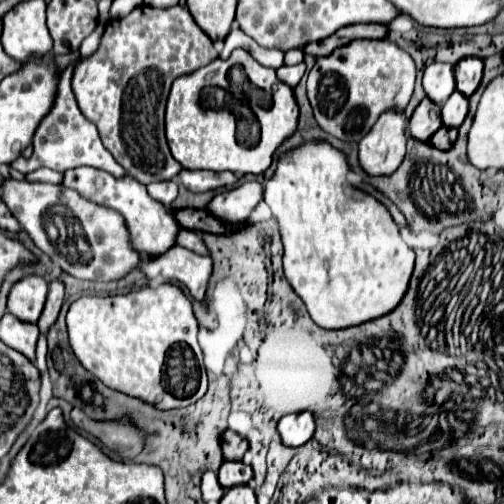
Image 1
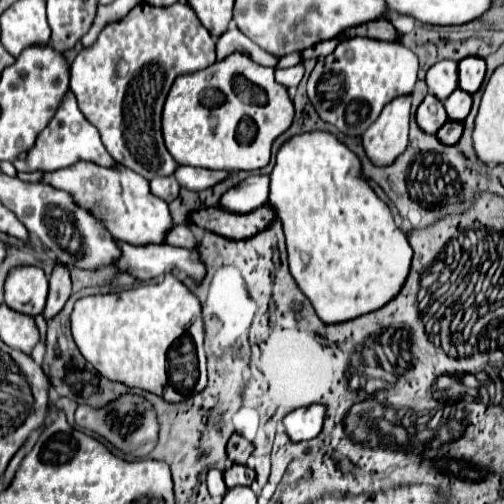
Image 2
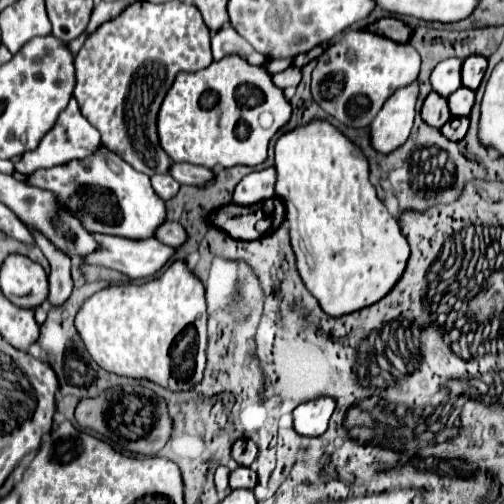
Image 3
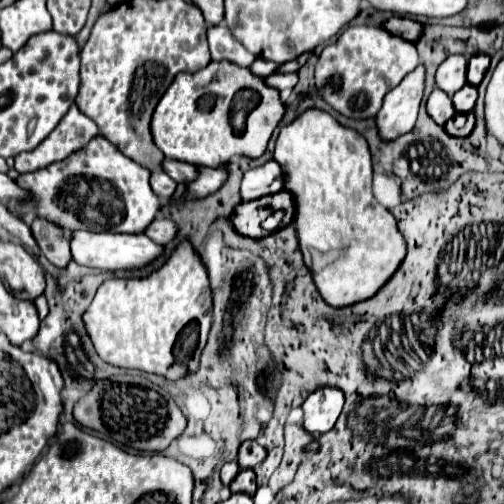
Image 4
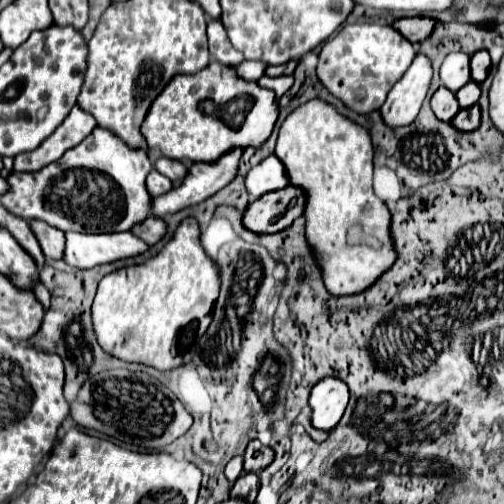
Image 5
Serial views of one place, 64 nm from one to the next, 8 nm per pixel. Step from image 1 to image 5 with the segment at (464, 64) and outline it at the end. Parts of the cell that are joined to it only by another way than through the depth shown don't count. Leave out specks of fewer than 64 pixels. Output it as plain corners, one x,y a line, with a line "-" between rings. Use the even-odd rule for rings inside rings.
486,50
476,52
470,60
470,78
480,84
488,76
488,70
490,70
490,54

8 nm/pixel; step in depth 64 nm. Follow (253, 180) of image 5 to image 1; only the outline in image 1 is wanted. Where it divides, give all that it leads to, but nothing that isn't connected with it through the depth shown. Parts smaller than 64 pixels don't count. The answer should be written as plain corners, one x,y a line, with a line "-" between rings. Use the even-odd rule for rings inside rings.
246,182
236,186
234,190
224,190
216,194
208,202
206,210
210,212
210,216
218,218
224,224
242,224
260,202
262,192
264,188
260,182

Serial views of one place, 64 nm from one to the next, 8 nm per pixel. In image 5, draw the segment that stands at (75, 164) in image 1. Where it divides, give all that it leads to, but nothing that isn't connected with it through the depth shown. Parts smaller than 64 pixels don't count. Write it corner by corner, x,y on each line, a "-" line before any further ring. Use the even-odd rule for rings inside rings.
74,106
70,114
64,118
64,122
54,130
54,134
48,136
48,140
44,140
44,144
40,144
32,152
22,152
14,156
14,170
36,172
48,166
50,162
56,162
60,156
64,156
66,150
74,148
88,134
92,134
94,128
96,128
96,120
88,112

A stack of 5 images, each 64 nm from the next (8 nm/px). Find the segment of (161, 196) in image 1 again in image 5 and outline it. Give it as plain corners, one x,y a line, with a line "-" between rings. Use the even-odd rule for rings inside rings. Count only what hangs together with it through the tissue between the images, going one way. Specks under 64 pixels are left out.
152,170
148,174
148,178
146,178
146,186
148,186
148,192
152,196
162,196
162,194
166,194
172,188
172,182
166,176
162,176
160,172

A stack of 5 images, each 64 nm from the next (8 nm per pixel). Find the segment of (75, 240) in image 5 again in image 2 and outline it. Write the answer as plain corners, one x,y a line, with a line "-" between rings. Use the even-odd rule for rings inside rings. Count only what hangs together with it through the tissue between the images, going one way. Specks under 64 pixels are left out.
120,242
122,258
118,260
120,270
128,270
138,280
152,280
166,272
184,272
194,284
200,284
206,276
206,266
200,258
194,258
190,250
176,248
170,244
160,246
132,246

